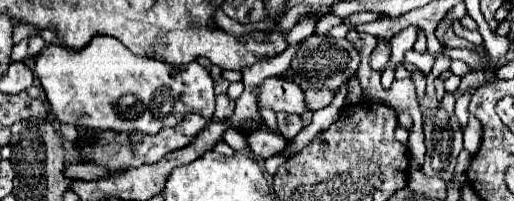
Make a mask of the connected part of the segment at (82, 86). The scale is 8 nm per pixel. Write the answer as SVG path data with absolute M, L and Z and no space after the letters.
M93 37L91 43L81 51L71 51L65 47L47 47L35 59L35 73L47 95L47 103L53 115L61 123L71 123L75 127L111 129L111 131L143 131L149 135L159 133L163 127L179 125L187 113L199 113L207 119L215 113L215 93L213 79L207 69L199 63L189 63L175 67L149 57L139 57L131 53L121 41L113 37Z

